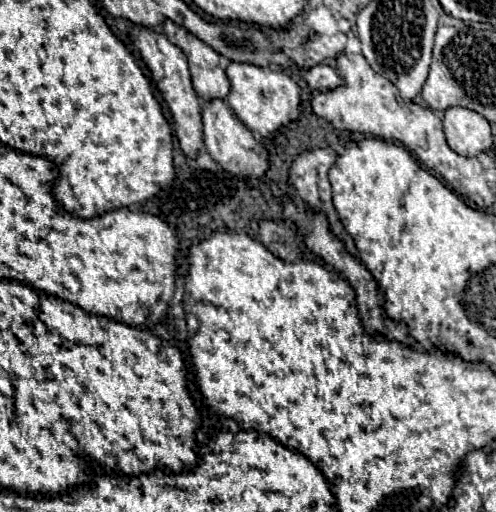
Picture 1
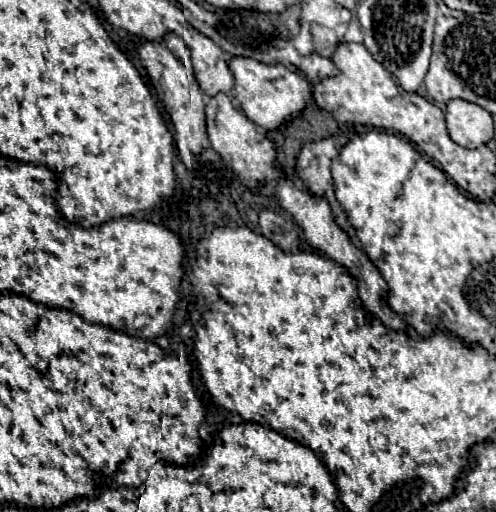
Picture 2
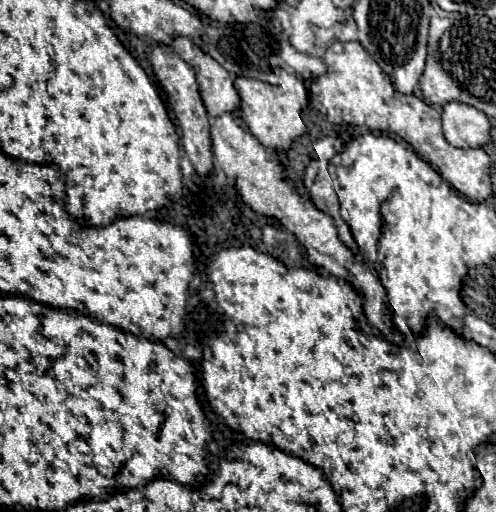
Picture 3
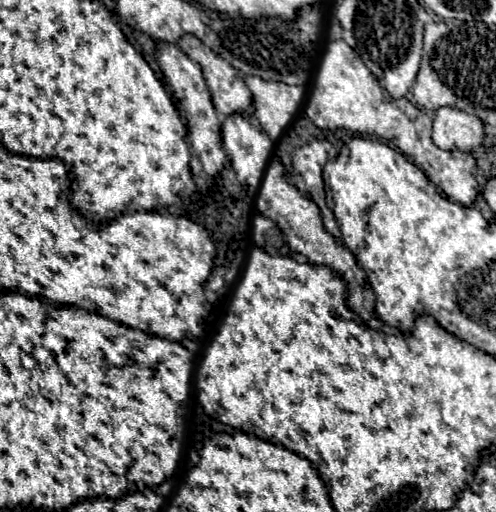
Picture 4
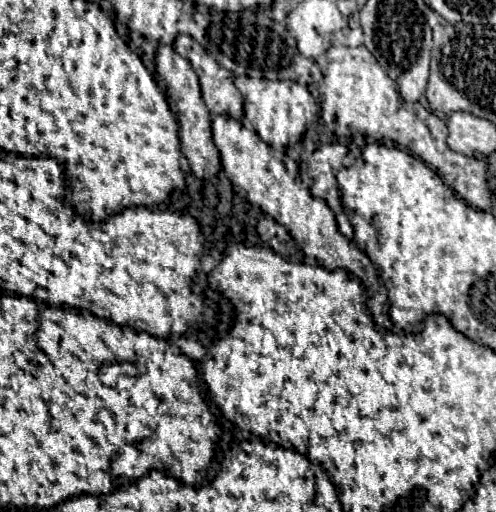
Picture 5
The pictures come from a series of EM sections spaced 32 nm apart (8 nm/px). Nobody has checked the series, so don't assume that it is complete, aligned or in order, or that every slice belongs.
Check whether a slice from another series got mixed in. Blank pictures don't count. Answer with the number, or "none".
none

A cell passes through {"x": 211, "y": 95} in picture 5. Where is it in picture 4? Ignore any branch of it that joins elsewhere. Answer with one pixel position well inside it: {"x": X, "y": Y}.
{"x": 229, "y": 95}

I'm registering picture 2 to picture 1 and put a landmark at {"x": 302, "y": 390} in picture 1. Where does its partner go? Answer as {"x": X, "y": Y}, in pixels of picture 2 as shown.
{"x": 303, "y": 381}

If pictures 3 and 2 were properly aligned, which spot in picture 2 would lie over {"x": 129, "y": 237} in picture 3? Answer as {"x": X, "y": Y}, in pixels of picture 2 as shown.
{"x": 124, "y": 238}

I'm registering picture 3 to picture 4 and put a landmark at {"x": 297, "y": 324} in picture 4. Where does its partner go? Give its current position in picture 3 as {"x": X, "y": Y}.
{"x": 319, "y": 338}

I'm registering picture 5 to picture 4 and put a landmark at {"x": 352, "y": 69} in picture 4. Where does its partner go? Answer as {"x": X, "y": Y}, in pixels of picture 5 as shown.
{"x": 370, "y": 75}

